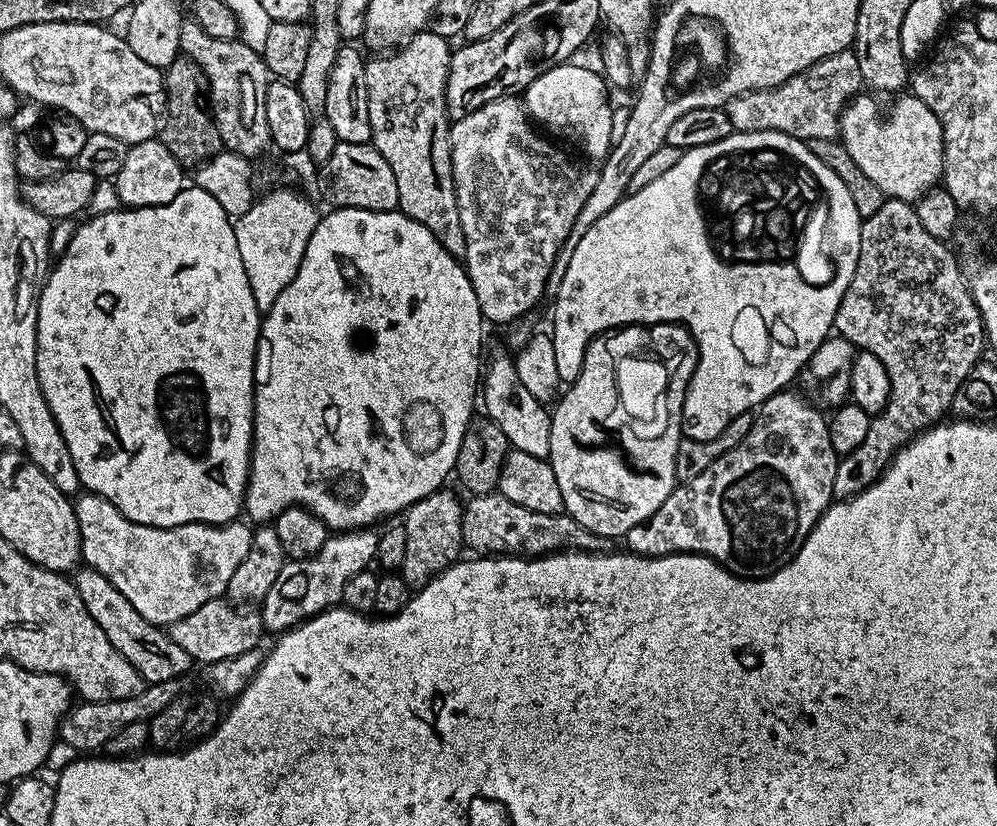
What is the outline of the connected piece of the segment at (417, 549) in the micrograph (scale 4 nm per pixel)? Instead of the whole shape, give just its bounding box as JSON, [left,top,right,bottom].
[399,490,464,590]

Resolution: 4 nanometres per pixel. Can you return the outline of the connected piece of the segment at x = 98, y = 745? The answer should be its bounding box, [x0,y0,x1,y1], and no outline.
[58,680,182,754]

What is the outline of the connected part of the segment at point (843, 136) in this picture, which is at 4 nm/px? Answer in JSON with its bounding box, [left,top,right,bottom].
[838,94,944,202]

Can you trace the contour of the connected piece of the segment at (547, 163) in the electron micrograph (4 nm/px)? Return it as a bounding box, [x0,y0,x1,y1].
[450,96,597,325]

